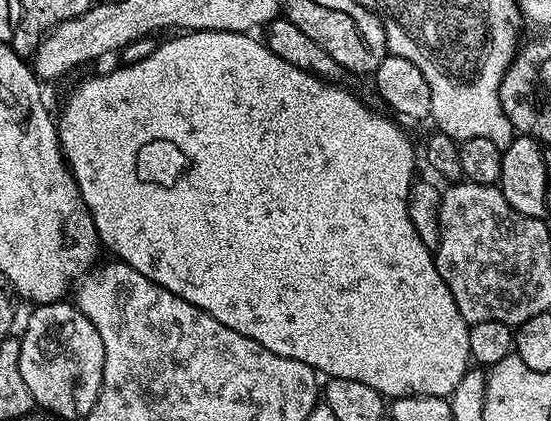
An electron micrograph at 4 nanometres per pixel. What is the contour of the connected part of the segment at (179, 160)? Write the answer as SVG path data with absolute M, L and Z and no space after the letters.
M187 31L176 35L179 35L176 39L165 41L163 39L158 44L156 51L150 53L145 60L137 61L135 64L119 65L116 71L111 71L108 75L95 75L92 79L77 84L72 89L71 96L64 101L63 112L57 115L59 144L63 150L63 157L67 160L68 167L71 168L71 176L75 178L85 205L91 211L102 246L106 250L108 247L115 254L112 256L118 262L128 263L133 269L137 269L137 273L149 277L149 281L169 289L169 293L197 305L197 309L205 309L205 313L209 313L209 317L217 317L217 321L221 321L221 325L229 325L229 329L237 329L237 333L265 345L265 349L269 349L269 353L277 353L281 357L289 357L293 361L307 363L317 373L323 374L324 371L324 376L332 379L361 381L361 385L369 385L369 389L377 389L377 393L391 399L400 399L403 395L450 397L472 362L469 353L469 324L465 321L465 317L461 317L461 309L457 309L457 301L453 301L453 293L449 293L449 285L445 285L445 281L441 281L441 273L437 273L432 248L427 247L425 241L421 241L421 237L417 237L417 229L413 229L413 221L409 221L407 194L411 192L412 182L416 178L416 144L415 147L411 144L410 137L398 127L400 124L390 114L366 107L353 92L339 87L343 85L338 82L319 79L305 69L297 69L297 65L289 65L289 61L281 61L281 57L277 57L277 53L270 51L266 42L259 40L258 43L254 39L256 37L254 34L241 31Z

